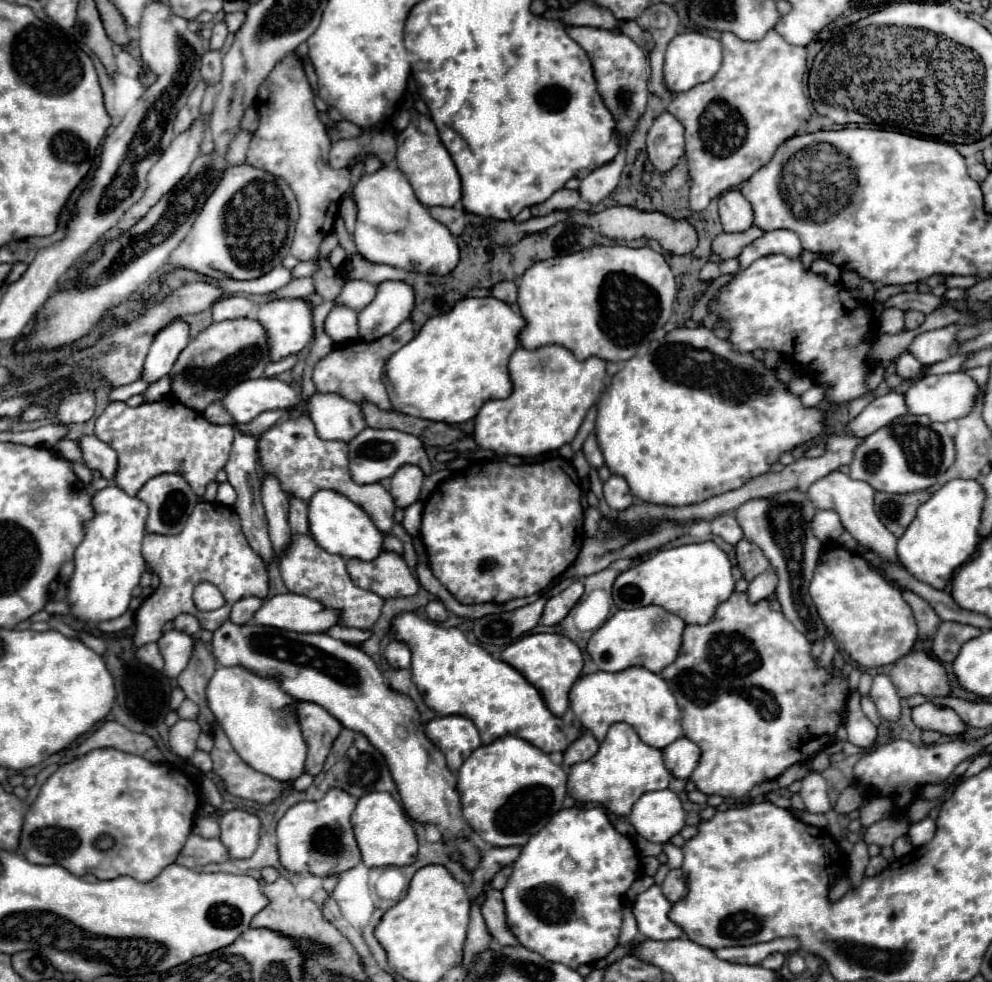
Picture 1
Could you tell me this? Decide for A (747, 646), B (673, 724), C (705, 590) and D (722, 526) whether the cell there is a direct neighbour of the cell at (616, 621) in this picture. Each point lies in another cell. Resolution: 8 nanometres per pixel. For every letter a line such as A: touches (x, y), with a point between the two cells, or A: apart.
A: touches (677, 652)
B: touches (630, 666)
C: touches (658, 606)
D: apart

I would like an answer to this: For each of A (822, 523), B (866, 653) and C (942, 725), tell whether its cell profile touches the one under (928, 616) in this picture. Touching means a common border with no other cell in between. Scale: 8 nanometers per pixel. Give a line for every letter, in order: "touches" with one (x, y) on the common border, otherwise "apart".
A: apart
B: touches (913, 614)
C: apart

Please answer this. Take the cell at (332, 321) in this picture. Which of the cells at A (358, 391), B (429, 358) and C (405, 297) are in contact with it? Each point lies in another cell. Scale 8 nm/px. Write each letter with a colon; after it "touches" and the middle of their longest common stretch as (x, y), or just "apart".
A: touches (346, 343)
B: apart
C: touches (357, 325)

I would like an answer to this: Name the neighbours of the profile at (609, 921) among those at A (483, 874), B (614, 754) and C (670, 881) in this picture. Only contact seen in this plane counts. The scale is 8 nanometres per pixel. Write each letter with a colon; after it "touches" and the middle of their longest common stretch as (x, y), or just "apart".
A: touches (516, 857)
B: touches (592, 804)
C: apart

